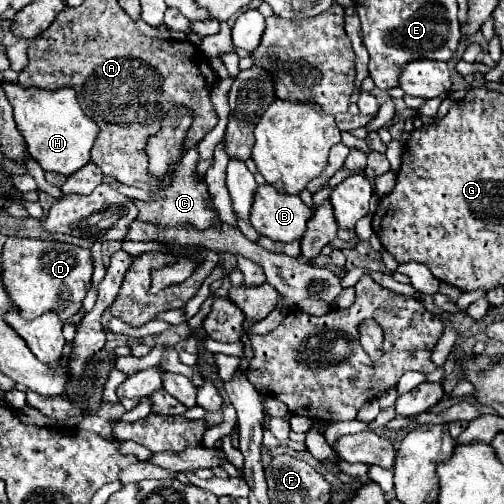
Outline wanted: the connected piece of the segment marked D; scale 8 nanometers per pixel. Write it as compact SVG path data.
M10 236L2 250L2 268L2 282L24 318L30 320L42 312L56 312L62 320L68 320L82 308L92 280L94 260L88 248L68 242Z

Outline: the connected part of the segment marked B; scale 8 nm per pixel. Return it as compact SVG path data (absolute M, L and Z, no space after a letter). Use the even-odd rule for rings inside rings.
M266 184L258 188L250 222L260 236L276 242L294 242L304 236L310 216L312 208L308 208L300 196L278 192Z

